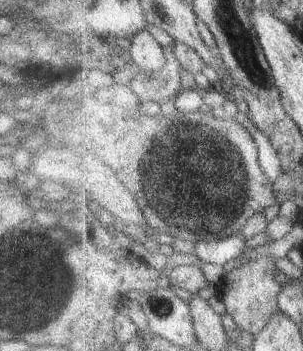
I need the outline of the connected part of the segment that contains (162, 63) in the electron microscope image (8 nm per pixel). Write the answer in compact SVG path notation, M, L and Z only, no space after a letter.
M146 29L136 33L132 37L133 45L130 49L130 55L133 56L133 61L137 62L143 70L155 71L168 67L167 51L161 47L157 39Z

